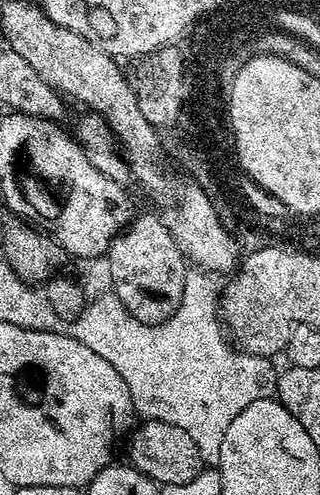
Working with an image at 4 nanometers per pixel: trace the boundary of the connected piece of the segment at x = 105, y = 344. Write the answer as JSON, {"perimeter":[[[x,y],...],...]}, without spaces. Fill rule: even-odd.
{"perimeter":[[[198,269],[188,270],[185,277],[185,293],[181,297],[181,305],[160,323],[142,323],[137,321],[121,305],[121,301],[113,293],[106,293],[100,299],[86,304],[81,314],[76,315],[70,324],[69,333],[81,345],[89,345],[93,353],[105,357],[117,373],[125,381],[135,406],[135,414],[140,420],[156,419],[169,425],[177,425],[177,429],[185,429],[189,437],[197,445],[204,464],[215,465],[219,462],[221,441],[225,431],[243,409],[258,399],[272,398],[277,378],[276,368],[271,368],[272,360],[265,355],[246,355],[236,349],[221,326],[219,314],[220,288],[210,274]]]}

